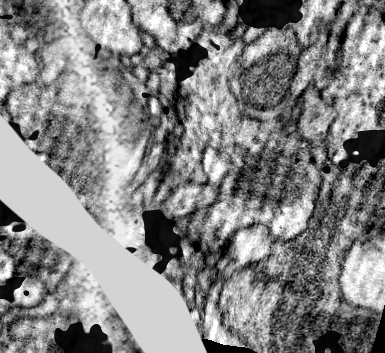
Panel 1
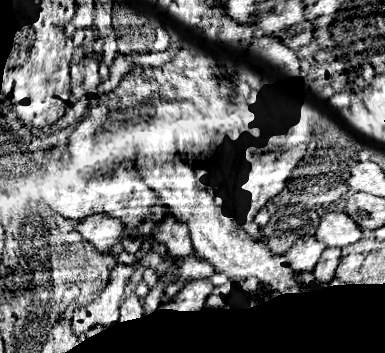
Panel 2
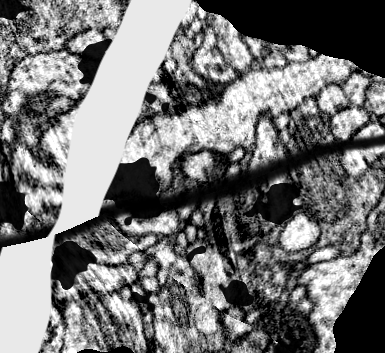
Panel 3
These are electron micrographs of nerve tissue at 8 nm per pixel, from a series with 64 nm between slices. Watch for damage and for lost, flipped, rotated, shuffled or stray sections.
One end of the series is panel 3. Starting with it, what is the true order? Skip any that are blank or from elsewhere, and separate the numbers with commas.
3, 2, 1

